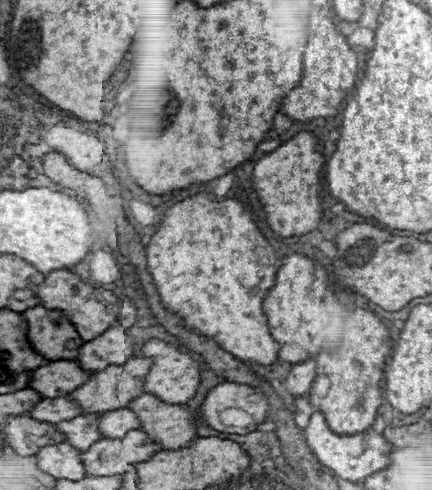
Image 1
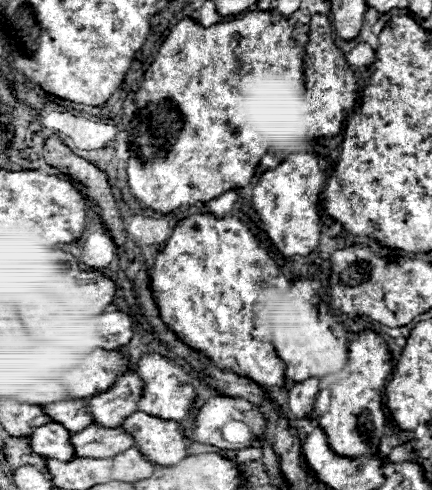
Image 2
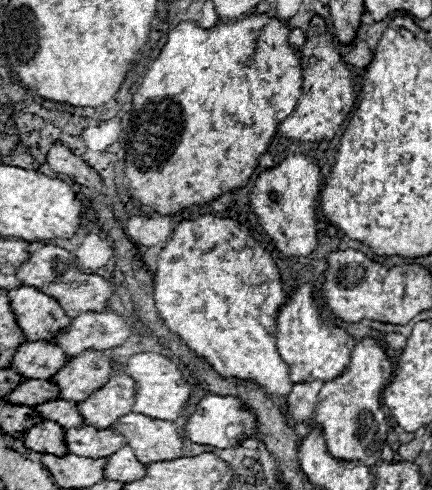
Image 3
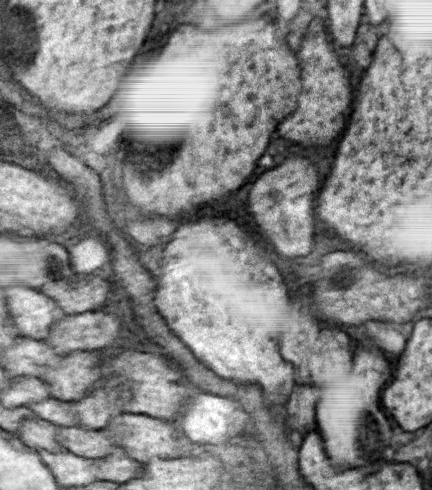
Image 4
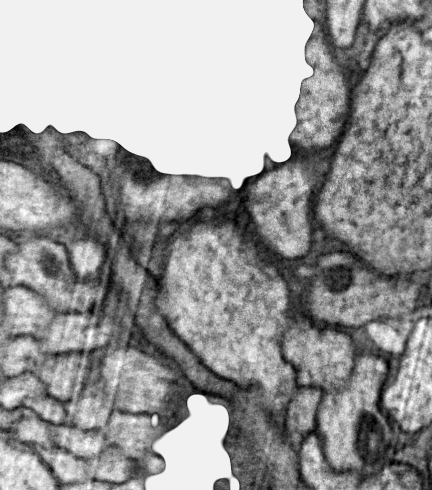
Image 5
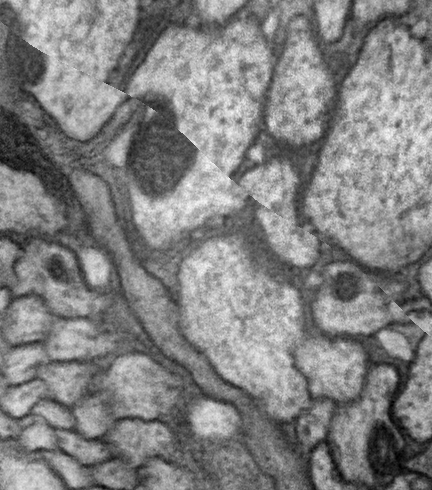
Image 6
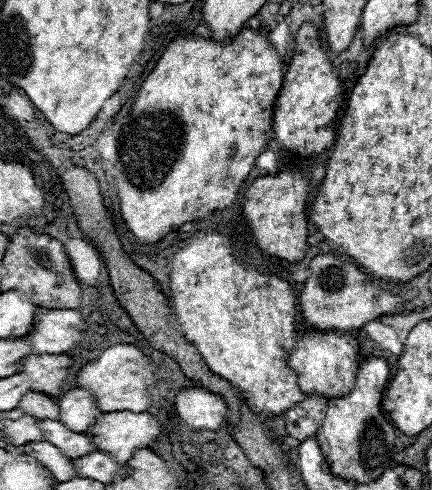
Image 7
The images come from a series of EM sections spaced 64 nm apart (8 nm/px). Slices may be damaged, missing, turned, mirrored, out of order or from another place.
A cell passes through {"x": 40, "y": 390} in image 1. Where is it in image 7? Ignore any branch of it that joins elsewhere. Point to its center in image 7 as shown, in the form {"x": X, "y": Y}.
{"x": 2, "y": 358}

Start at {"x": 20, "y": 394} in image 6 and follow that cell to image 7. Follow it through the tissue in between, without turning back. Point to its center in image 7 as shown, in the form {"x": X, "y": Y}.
{"x": 3, "y": 394}

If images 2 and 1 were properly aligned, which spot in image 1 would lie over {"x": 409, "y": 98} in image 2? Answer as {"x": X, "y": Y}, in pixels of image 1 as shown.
{"x": 407, "y": 81}

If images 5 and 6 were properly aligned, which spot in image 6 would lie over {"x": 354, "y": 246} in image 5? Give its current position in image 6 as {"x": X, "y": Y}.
{"x": 343, "y": 238}

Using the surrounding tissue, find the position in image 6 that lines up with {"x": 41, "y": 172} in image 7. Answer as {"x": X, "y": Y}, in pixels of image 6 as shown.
{"x": 52, "y": 180}

